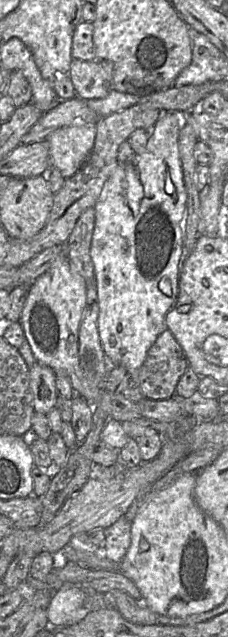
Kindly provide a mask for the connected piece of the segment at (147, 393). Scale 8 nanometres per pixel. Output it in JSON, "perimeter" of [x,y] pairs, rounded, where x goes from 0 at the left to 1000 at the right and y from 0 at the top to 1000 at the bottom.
{"perimeter":[[[724,516],[654,548],[588,601],[640,626],[741,626],[768,622],[776,601],[825,576],[794,542]]]}

